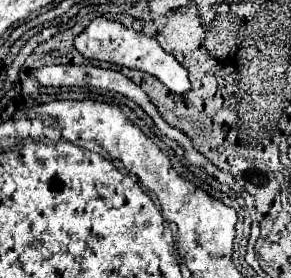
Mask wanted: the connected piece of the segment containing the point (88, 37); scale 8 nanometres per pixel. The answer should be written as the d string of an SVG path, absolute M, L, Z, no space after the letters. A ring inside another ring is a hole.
M94 18L82 30L82 34L76 36L74 48L84 58L88 58L88 60L104 60L104 62L112 62L116 66L124 66L124 68L134 68L134 70L148 72L148 74L156 76L174 94L186 94L190 90L188 72L186 72L186 68L182 68L176 62L176 58L172 54L164 52L160 48L160 44L152 36L146 36L140 30L134 30L134 28L126 28L120 22L116 22L116 20Z

